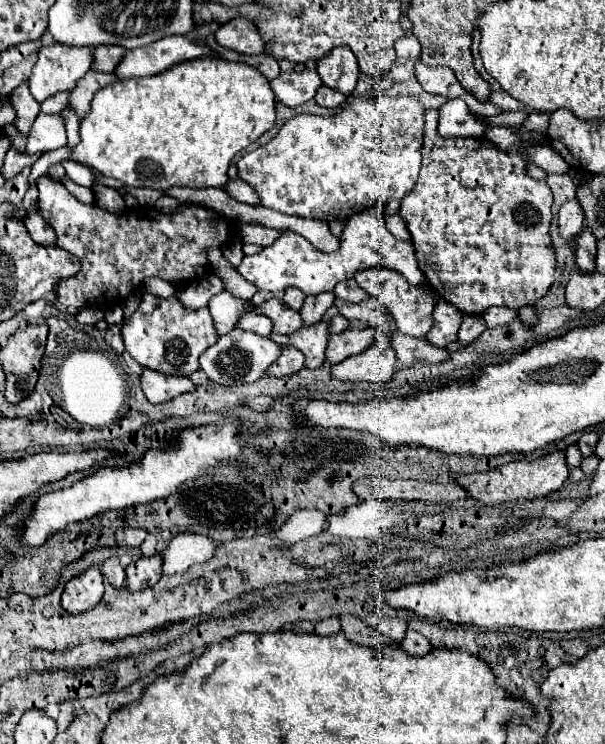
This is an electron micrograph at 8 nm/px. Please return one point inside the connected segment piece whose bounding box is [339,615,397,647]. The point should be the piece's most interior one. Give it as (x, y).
(362, 633)

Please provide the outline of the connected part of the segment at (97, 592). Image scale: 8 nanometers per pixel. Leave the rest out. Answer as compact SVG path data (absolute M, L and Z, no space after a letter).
M89 567L87 571L79 573L77 577L65 583L61 605L69 613L81 613L97 605L101 597L103 597L103 577L97 567Z

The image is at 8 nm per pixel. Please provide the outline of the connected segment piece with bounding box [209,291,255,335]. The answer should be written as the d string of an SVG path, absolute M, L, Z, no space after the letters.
M223 291L209 301L209 309L213 313L217 333L223 335L223 333L233 331L243 315L255 313L255 303L239 299L235 295L231 295L229 291Z

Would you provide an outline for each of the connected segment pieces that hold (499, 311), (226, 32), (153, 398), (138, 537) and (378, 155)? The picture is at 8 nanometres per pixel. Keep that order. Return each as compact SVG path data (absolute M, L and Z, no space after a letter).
M489 307L481 317L485 319L487 329L493 329L493 327L509 325L515 319L519 319L519 311L517 309L509 309L509 307Z
M241 17L223 23L215 33L215 39L223 47L233 49L241 55L261 55L265 53L265 45L267 45L263 37L259 37L257 27L249 19L241 19Z
M143 369L141 373L141 387L149 403L165 403L181 393L191 391L195 385L189 377L177 377L177 375L163 375L157 371Z
M117 529L115 537L117 537L117 543L119 545L125 545L125 547L141 547L141 543L145 541L149 533L145 529Z
M353 97L353 101L331 117L295 115L263 147L237 161L239 177L255 189L261 207L285 215L319 219L325 223L347 221L353 213L371 209L377 203L403 199L411 193L421 169L421 145L425 107L415 97Z

